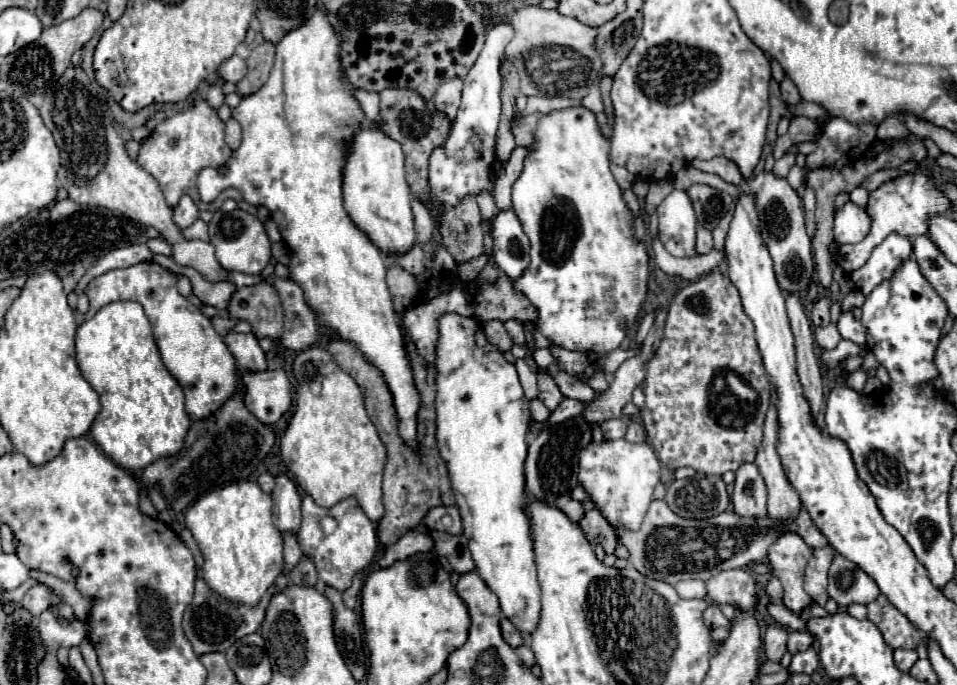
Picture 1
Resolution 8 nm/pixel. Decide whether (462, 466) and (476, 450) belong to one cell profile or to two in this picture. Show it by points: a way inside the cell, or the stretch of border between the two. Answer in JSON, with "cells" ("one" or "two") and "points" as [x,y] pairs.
{"cells":"one","points":[[470,458]]}

